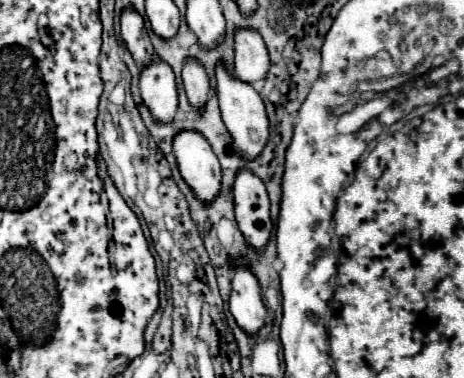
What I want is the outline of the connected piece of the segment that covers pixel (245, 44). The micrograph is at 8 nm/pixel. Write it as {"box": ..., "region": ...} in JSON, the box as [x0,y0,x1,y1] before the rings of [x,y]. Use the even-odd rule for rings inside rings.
{"box":[235,29,269,83],"region":[[[239,29],[235,35],[235,77],[253,83],[265,79],[269,55],[263,37],[255,29]]]}

